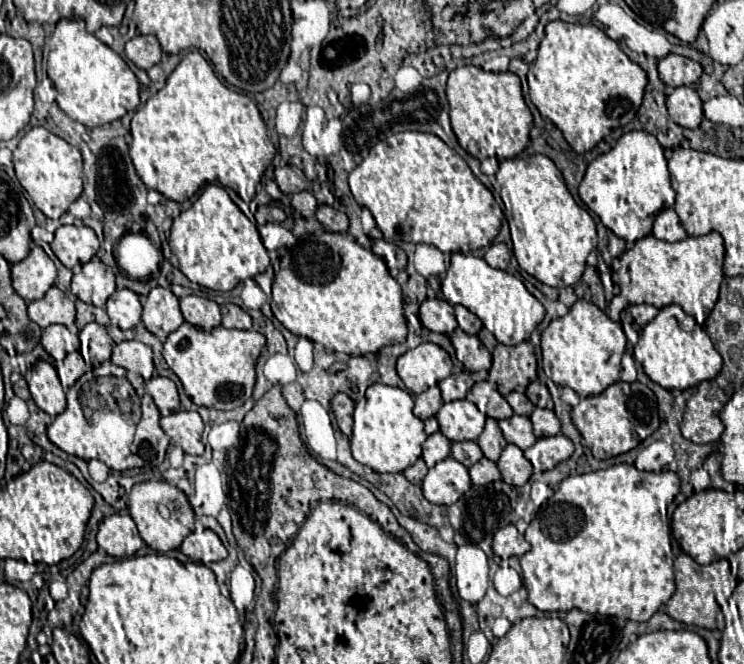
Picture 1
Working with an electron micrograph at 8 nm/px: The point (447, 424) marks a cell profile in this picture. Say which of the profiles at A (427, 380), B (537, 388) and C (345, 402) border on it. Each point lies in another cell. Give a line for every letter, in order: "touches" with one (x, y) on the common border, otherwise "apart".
A: apart
B: apart
C: apart

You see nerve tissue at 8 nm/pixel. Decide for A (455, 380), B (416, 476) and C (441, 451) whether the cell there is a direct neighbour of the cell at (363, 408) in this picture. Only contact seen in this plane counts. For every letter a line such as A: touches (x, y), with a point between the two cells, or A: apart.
A: apart
B: touches (412, 464)
C: touches (421, 446)

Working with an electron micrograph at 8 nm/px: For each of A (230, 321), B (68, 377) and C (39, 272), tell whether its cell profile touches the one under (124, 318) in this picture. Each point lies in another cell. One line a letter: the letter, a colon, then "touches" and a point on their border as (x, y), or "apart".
A: apart
B: apart
C: apart

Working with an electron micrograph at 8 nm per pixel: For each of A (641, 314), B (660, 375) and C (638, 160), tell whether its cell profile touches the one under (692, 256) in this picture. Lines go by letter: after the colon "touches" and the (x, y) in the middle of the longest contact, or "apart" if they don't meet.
A: touches (645, 302)
B: touches (684, 311)
C: touches (639, 238)

